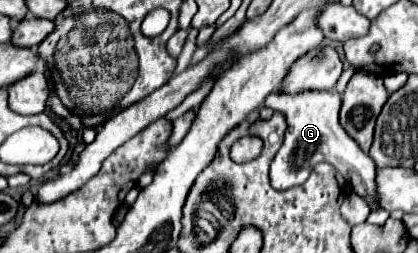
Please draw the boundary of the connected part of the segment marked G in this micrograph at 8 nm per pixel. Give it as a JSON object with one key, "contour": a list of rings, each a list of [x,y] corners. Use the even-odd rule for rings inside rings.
{"contour":[[[306,91],[298,95],[284,95],[284,93],[270,93],[264,101],[264,107],[280,111],[286,115],[288,131],[286,139],[276,153],[272,167],[270,167],[270,183],[274,189],[288,189],[294,185],[302,185],[308,175],[312,173],[316,163],[328,161],[344,177],[351,188],[368,203],[372,209],[380,209],[376,197],[376,165],[368,153],[360,149],[360,145],[342,129],[338,121],[340,111],[340,95],[330,91]]]}

